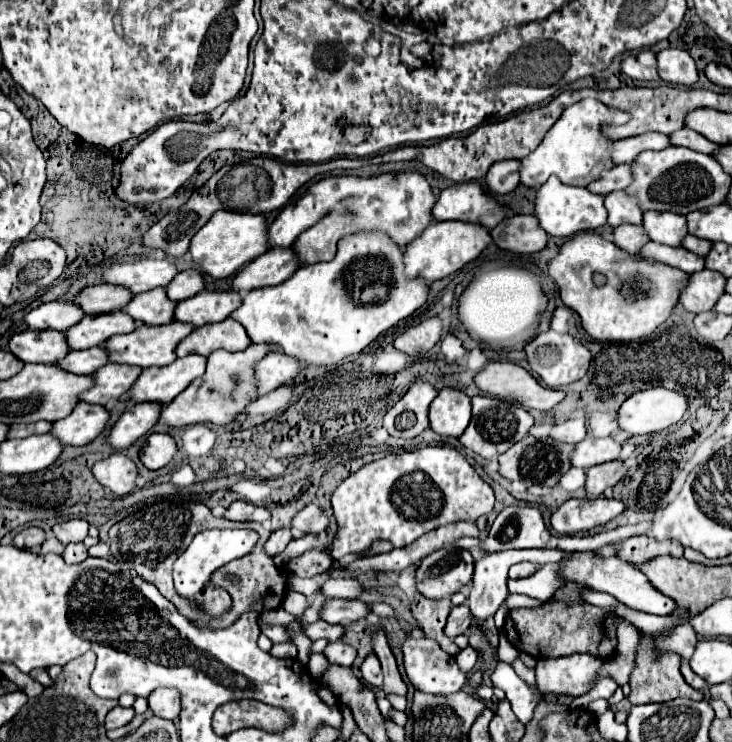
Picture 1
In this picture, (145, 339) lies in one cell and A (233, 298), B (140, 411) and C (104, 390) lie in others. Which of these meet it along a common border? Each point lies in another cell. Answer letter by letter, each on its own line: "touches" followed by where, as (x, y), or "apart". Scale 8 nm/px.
A: touches (185, 321)
B: apart
C: touches (127, 364)

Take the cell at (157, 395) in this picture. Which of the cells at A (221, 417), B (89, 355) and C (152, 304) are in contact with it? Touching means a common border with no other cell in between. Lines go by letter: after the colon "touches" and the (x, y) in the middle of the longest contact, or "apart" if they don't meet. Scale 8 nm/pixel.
A: touches (190, 382)
B: apart
C: apart

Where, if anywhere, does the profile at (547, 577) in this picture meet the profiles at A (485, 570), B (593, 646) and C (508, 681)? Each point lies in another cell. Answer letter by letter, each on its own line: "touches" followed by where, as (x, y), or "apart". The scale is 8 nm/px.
A: touches (548, 562)
B: touches (558, 590)
C: apart

